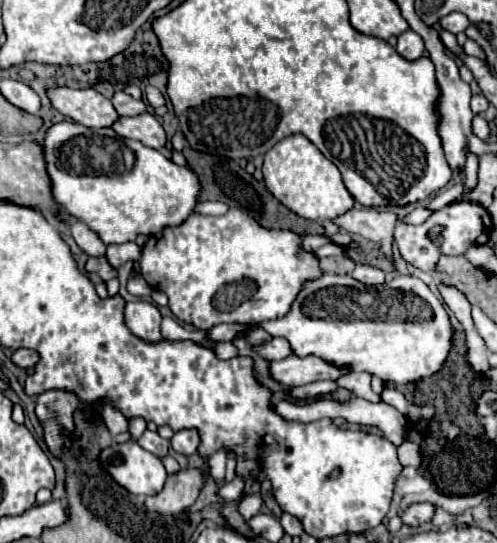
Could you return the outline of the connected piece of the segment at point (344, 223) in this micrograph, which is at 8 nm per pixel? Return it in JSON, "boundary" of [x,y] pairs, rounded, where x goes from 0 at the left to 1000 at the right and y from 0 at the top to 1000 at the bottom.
{"boundary":[[[706,385],[694,396],[670,403],[670,411],[678,411],[686,422],[694,422],[706,433],[738,436],[779,477],[795,484],[791,422],[799,400],[791,392],[775,392],[763,385]]]}

